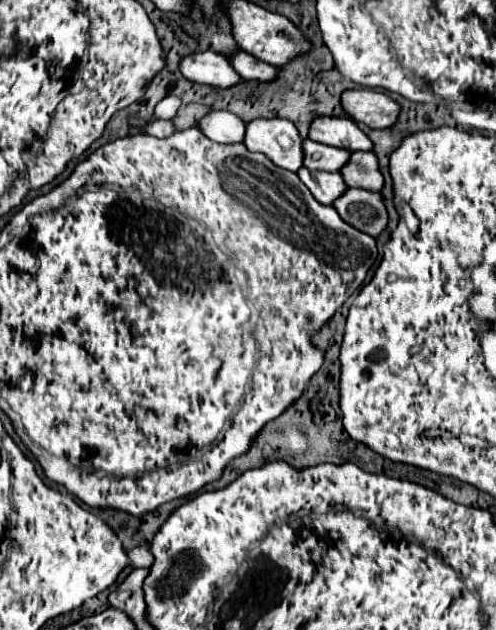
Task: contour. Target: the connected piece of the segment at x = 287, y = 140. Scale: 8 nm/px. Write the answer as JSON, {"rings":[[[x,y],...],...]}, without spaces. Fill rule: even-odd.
{"rings":[[[257,117],[245,125],[243,143],[249,151],[265,153],[275,165],[297,171],[303,165],[301,137],[287,119]]]}

